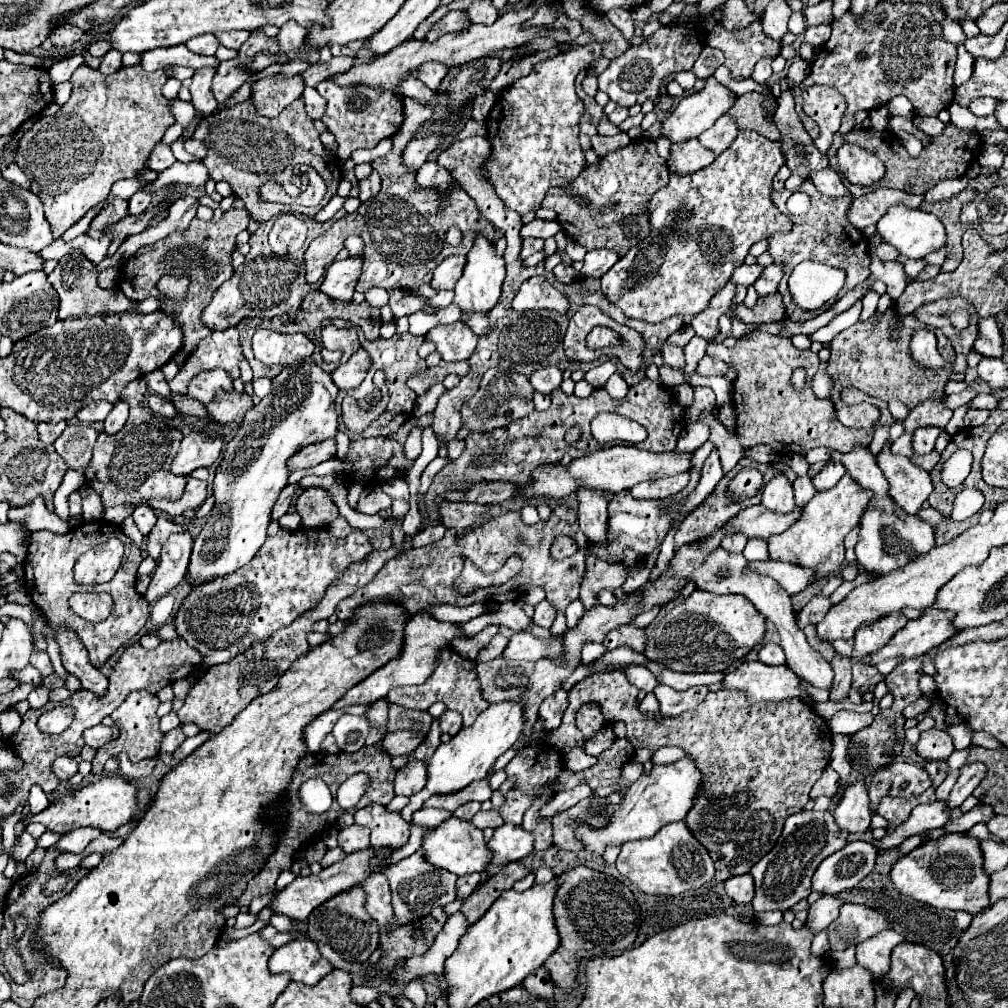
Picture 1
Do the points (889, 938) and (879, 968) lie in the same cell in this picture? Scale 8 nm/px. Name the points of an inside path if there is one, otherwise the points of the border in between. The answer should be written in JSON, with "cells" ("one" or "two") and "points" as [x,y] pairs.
{"cells":"one","points":[[872,955]]}

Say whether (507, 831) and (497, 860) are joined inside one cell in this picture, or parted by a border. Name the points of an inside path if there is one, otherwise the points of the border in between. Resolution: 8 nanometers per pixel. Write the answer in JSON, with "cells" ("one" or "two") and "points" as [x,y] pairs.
{"cells":"one","points":[[501,845]]}

